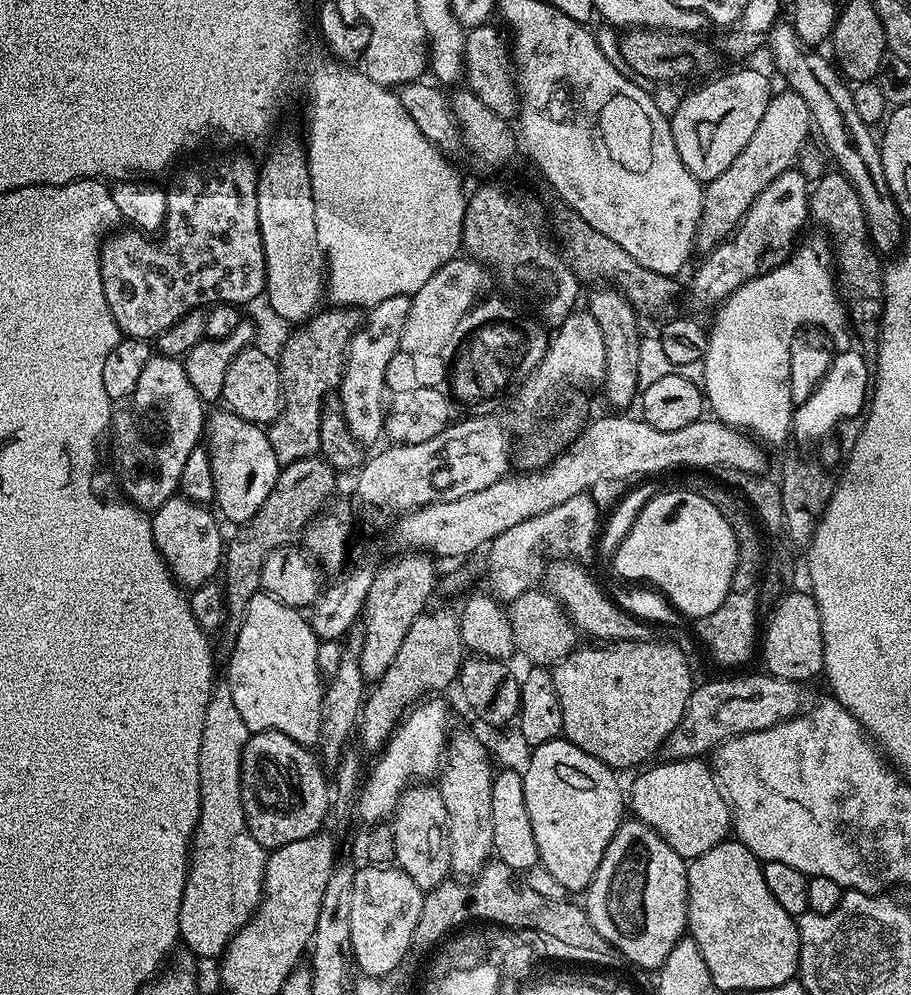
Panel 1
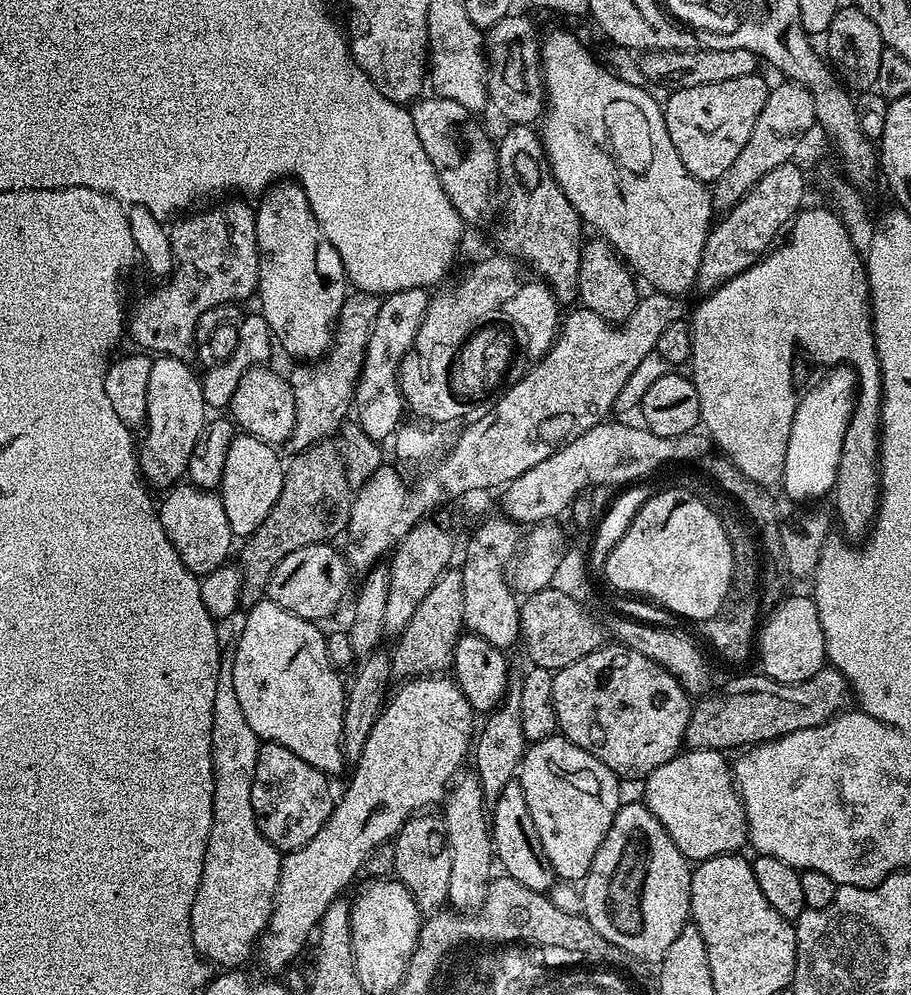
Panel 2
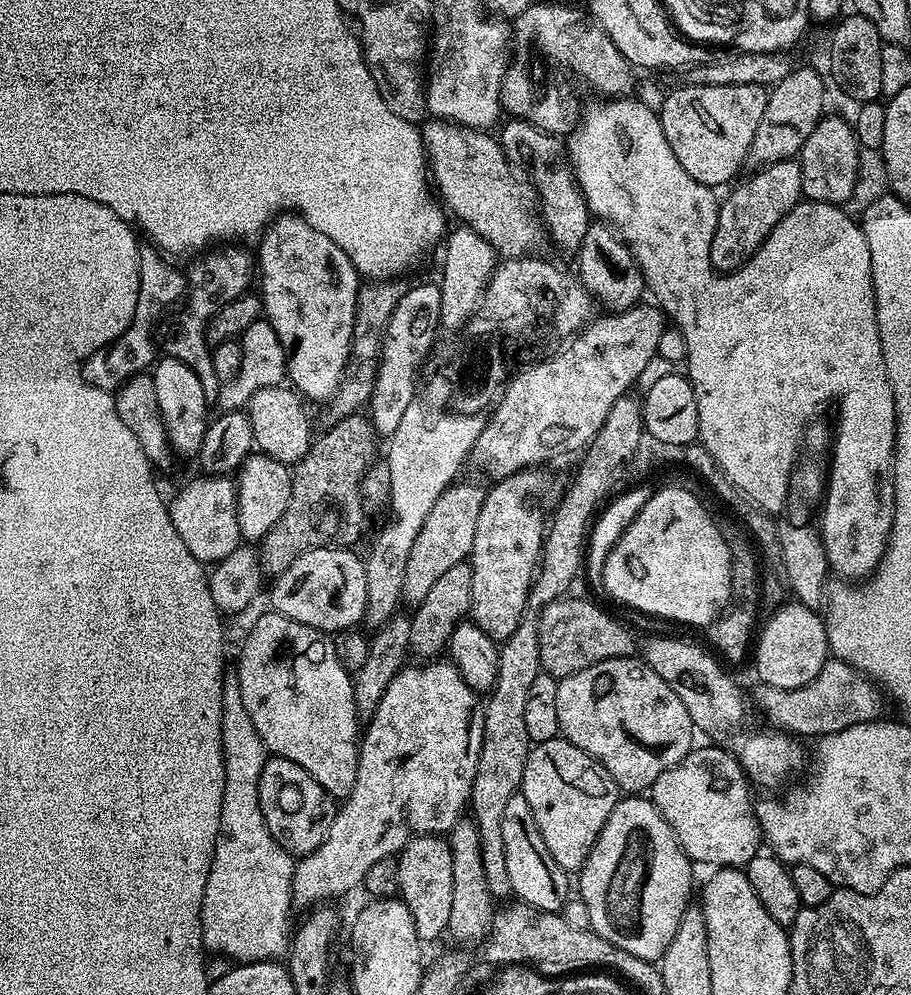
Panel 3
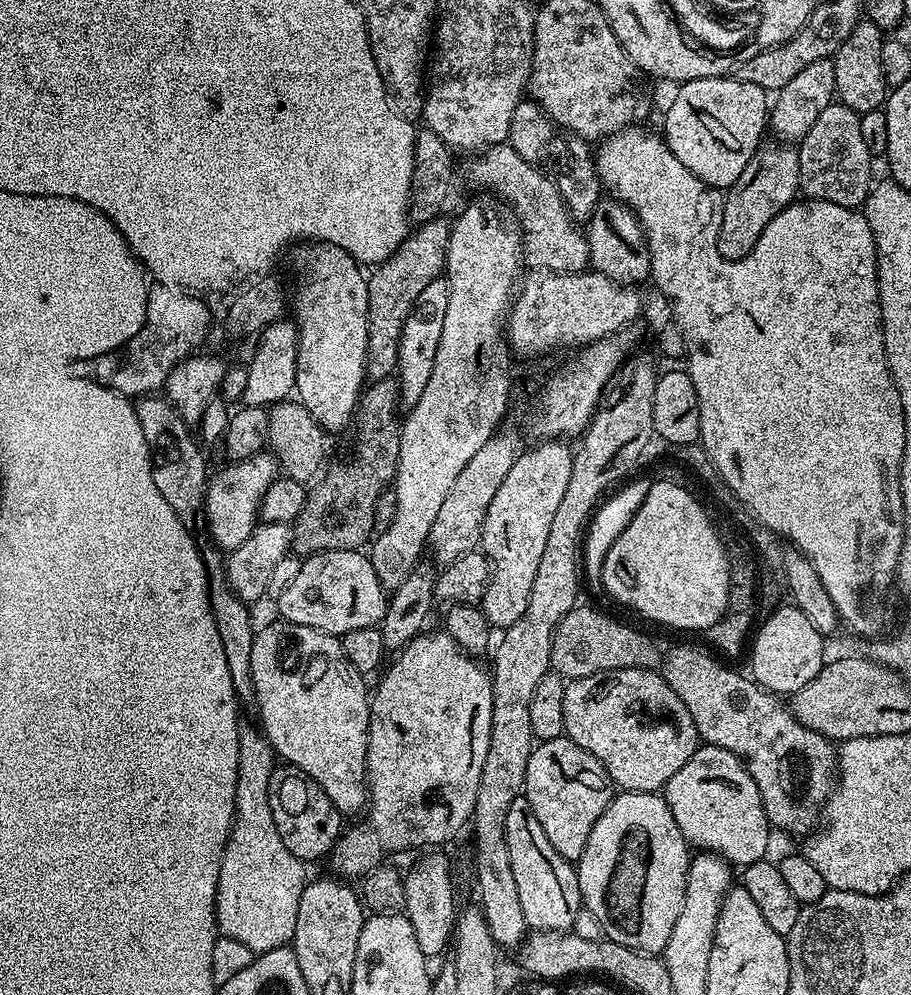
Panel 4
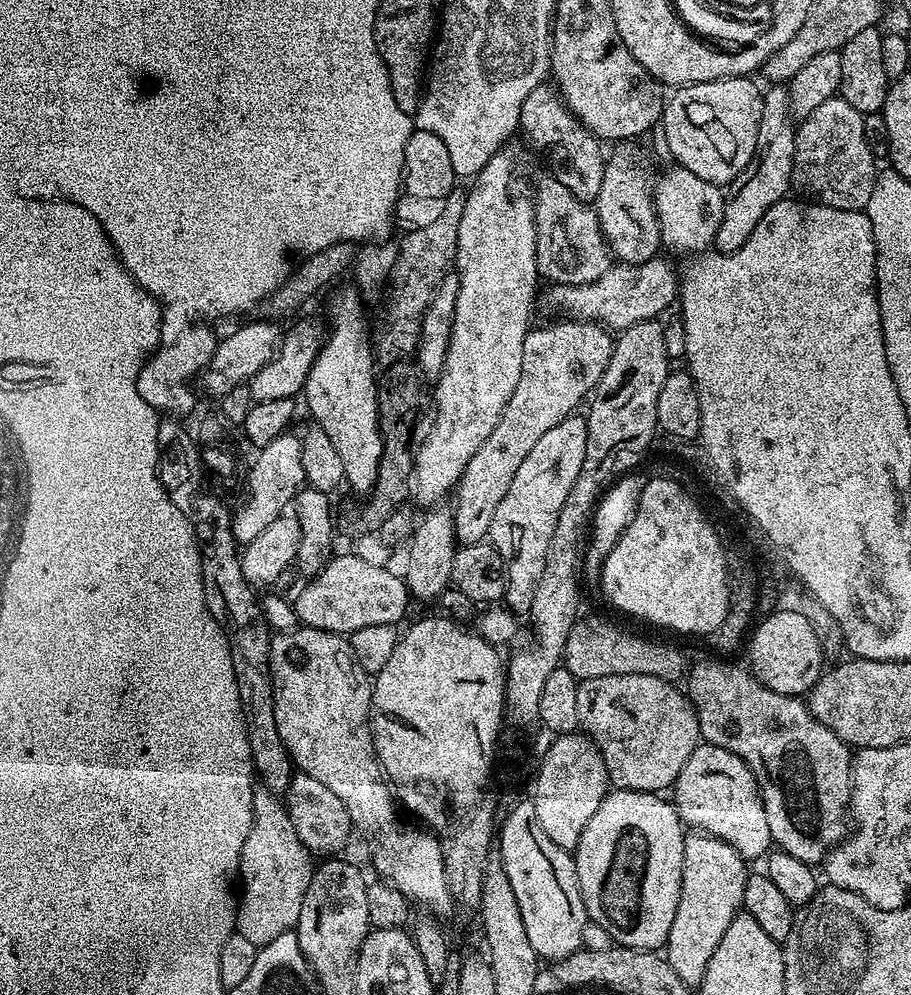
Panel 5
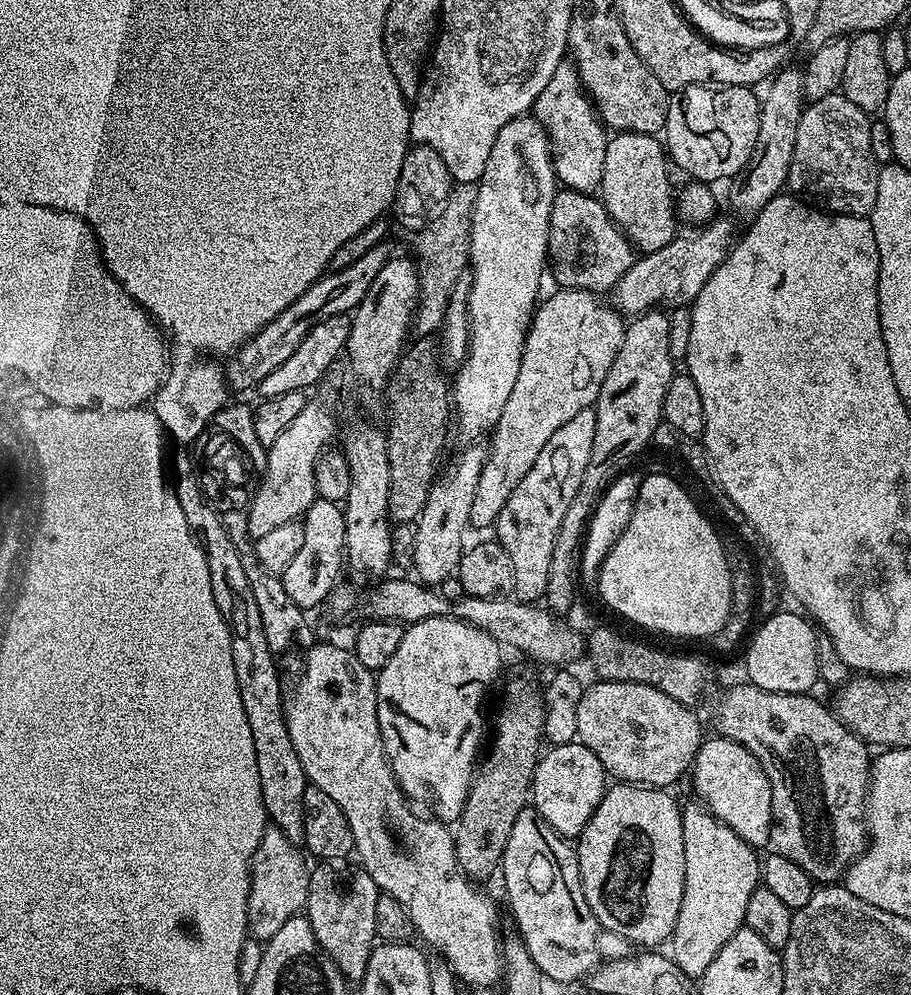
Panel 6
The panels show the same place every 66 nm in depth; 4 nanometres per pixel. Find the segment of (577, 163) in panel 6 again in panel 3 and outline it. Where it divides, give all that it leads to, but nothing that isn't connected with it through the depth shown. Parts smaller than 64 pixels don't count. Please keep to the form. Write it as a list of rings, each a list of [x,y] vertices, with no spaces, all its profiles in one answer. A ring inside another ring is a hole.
[[[508,118],[503,124],[504,129],[498,132],[498,139],[506,158],[531,180],[533,188],[536,189],[538,208],[542,213],[542,224],[547,235],[548,232],[552,235],[553,242],[562,251],[569,254],[579,252],[582,238],[586,238],[590,213],[586,198],[576,185],[576,177],[572,174],[572,165],[568,162],[561,137],[535,128],[529,120]]]

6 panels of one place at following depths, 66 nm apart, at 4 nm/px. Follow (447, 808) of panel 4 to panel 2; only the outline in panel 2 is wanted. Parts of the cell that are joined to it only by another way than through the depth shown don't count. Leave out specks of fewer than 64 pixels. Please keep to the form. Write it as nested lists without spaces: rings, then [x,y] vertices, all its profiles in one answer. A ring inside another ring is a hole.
[[[429,674],[401,684],[404,685],[397,690],[396,697],[394,692],[380,711],[380,717],[374,722],[374,730],[370,730],[370,738],[366,738],[366,746],[362,746],[360,751],[360,761],[351,769],[352,781],[349,782],[344,797],[335,801],[330,818],[322,826],[322,830],[318,830],[318,834],[314,834],[314,838],[310,838],[306,846],[295,848],[281,859],[280,882],[272,907],[272,919],[258,941],[258,960],[260,956],[268,971],[265,973],[280,974],[276,972],[290,967],[299,958],[308,939],[313,939],[326,908],[344,892],[343,888],[356,875],[361,875],[369,856],[378,846],[395,841],[404,823],[413,816],[431,809],[428,808],[431,804],[443,805],[454,777],[461,771],[459,768],[463,766],[464,759],[467,756],[469,759],[477,717],[455,679],[437,678]]]

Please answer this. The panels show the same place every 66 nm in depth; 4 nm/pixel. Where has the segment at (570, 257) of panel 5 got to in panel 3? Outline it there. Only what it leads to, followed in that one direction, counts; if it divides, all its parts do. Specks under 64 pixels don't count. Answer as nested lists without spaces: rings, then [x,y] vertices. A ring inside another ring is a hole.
[[[432,118],[423,125],[424,151],[430,161],[430,174],[434,184],[444,195],[447,211],[460,219],[459,223],[472,228],[484,237],[497,253],[504,258],[523,258],[533,251],[532,247],[542,236],[542,224],[538,219],[538,197],[531,180],[521,174],[506,158],[499,139],[491,131],[479,128],[462,128],[451,120]]]

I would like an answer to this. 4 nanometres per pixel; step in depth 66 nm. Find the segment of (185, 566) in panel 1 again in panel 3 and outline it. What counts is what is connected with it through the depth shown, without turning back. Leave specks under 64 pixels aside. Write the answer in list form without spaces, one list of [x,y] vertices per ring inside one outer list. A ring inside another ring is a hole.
[[[200,474],[168,504],[168,513],[174,522],[174,530],[178,530],[178,538],[186,542],[186,550],[190,550],[190,554],[205,566],[216,565],[226,558],[226,554],[234,554],[234,550],[241,547],[236,489],[237,485],[228,476]]]

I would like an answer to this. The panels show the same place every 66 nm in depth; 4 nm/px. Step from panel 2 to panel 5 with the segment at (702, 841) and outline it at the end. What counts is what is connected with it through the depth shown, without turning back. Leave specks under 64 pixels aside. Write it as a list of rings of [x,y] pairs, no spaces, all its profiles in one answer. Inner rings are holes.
[[[702,742],[694,754],[686,758],[686,766],[682,766],[674,785],[675,792],[676,813],[689,829],[707,832],[726,841],[745,861],[767,857],[773,843],[770,822],[766,822],[766,806],[754,774],[738,754]]]

